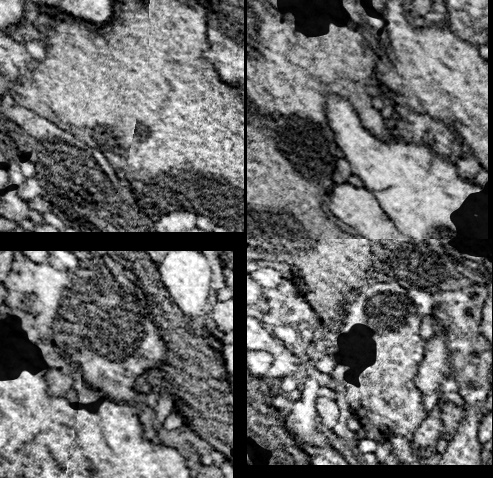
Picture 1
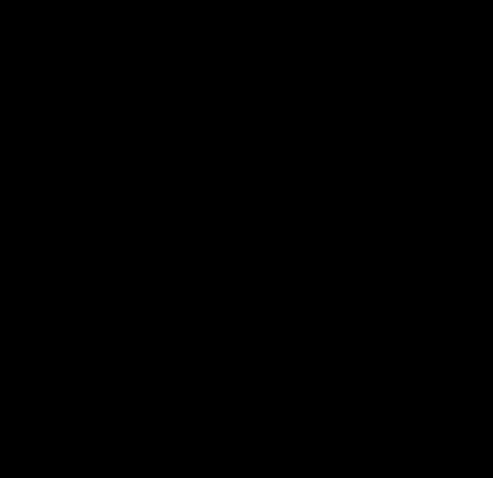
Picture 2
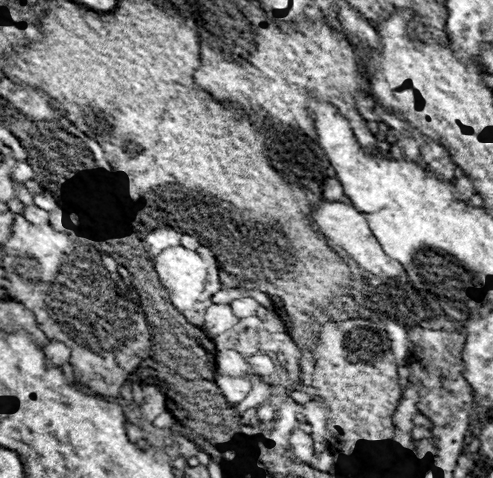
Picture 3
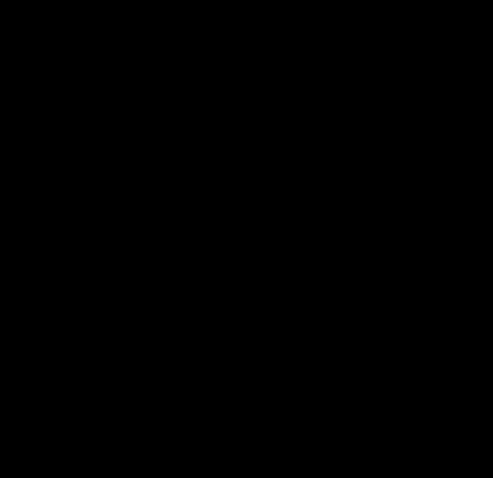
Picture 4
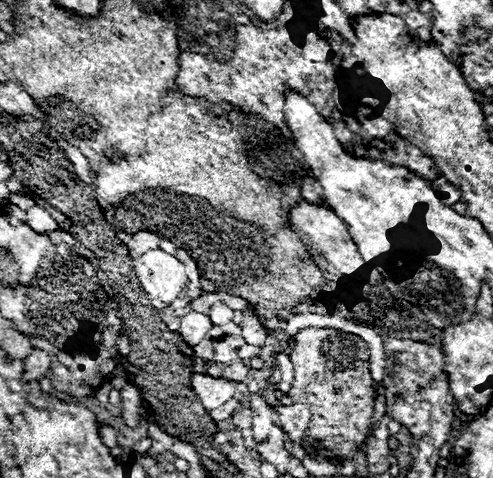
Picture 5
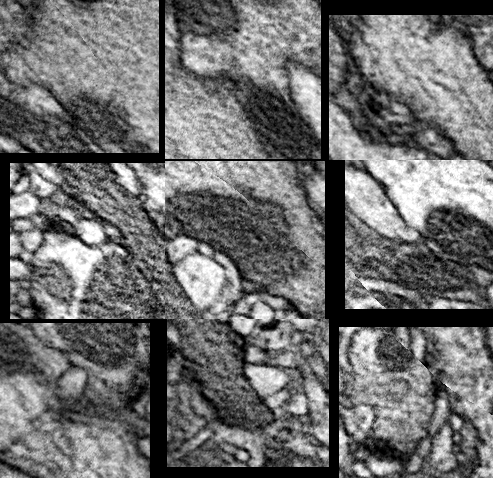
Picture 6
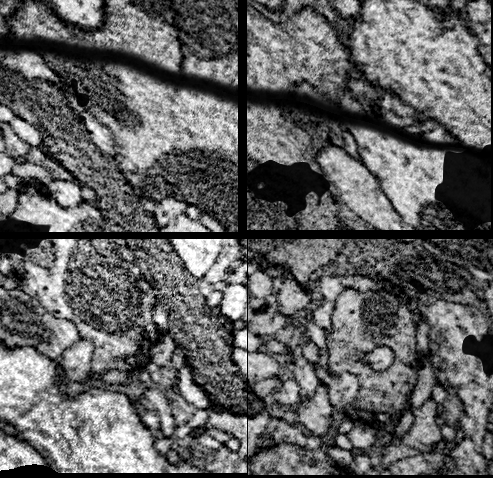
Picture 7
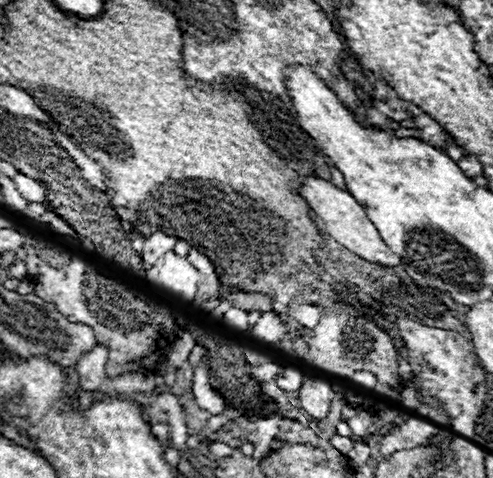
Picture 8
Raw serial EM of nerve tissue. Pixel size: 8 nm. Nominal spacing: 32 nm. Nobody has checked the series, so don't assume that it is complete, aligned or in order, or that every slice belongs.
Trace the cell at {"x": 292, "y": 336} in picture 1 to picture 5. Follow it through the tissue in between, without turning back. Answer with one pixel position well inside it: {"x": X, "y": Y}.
{"x": 236, "y": 374}

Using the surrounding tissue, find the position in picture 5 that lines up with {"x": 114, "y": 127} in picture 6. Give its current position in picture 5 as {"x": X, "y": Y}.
{"x": 85, "y": 125}

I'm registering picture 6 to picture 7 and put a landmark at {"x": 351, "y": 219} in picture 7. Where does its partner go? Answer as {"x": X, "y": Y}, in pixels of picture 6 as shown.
{"x": 356, "y": 226}

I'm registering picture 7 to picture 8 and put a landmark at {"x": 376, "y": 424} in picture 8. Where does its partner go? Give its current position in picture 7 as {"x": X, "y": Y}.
{"x": 376, "y": 435}

